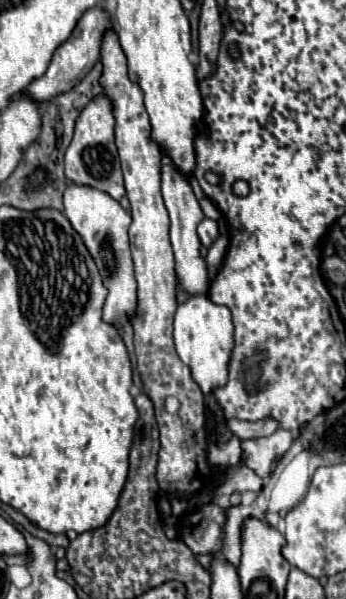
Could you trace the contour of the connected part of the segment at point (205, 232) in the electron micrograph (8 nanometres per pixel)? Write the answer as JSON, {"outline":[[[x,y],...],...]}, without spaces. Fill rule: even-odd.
{"outline":[[[202,219],[198,225],[198,237],[204,247],[210,247],[218,237],[218,223],[214,219]]]}

